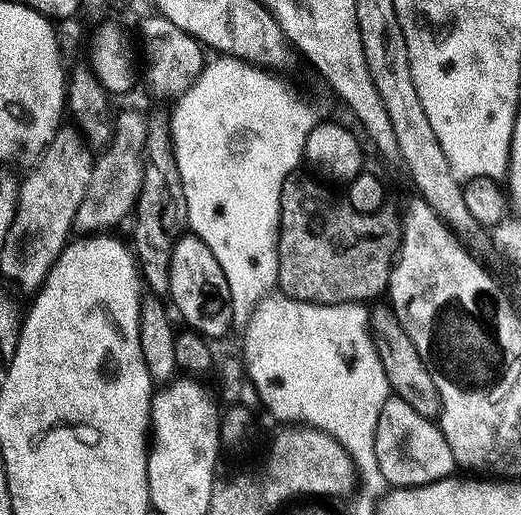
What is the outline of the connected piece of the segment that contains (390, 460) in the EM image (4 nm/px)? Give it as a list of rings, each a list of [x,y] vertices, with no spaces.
[[[391,397],[377,425],[376,456],[387,485],[395,489],[414,489],[453,477],[458,465],[441,427],[420,416],[399,398]]]

